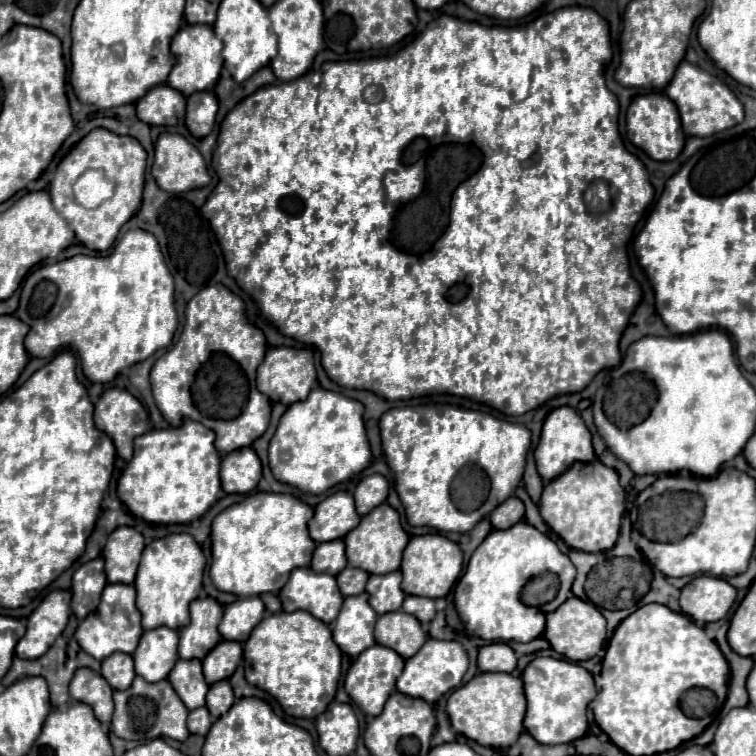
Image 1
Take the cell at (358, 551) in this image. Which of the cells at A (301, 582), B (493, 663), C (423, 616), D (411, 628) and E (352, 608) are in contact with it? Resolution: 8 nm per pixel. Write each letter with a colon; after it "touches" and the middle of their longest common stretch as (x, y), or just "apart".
A: apart
B: apart
C: apart
D: apart
E: apart

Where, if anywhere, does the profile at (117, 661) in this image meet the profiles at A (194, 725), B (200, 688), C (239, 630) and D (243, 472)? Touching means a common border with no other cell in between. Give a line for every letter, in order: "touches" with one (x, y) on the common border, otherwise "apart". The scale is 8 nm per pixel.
A: apart
B: apart
C: apart
D: apart

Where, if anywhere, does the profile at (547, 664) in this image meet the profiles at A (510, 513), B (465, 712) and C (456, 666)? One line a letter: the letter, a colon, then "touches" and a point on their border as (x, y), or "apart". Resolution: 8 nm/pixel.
A: apart
B: touches (526, 701)
C: apart

